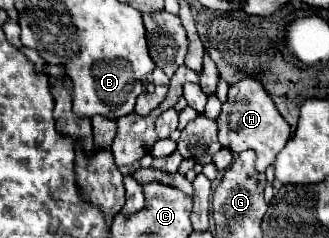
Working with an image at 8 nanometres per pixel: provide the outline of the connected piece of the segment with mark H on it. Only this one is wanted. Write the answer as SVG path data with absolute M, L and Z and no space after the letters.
M244 78L243 82L237 82L235 86L229 89L229 98L223 104L221 116L219 116L219 142L233 150L233 152L243 152L243 150L253 150L257 154L255 160L255 170L265 172L279 150L287 144L291 136L289 124L281 118L277 108L273 108L273 100L269 100L269 94L261 84L257 84L255 78Z

